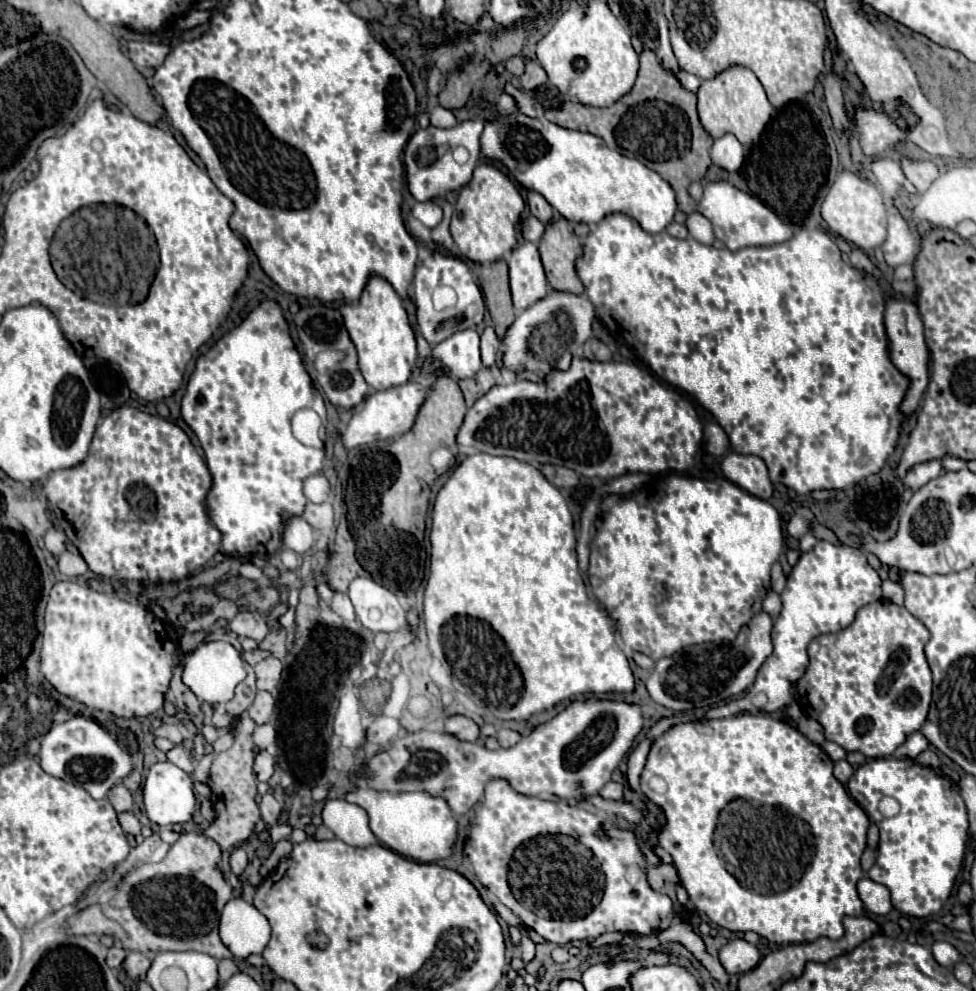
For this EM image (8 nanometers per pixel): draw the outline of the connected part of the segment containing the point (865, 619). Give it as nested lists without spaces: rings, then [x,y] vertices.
[[[888,600],[866,604],[856,612],[856,618],[848,628],[836,634],[822,634],[808,644],[810,664],[796,682],[796,702],[806,716],[814,716],[822,724],[826,740],[840,744],[848,752],[858,750],[868,758],[890,756],[912,732],[920,730],[928,714],[932,672],[924,658],[926,642],[928,628],[908,614],[904,606],[896,606]]]

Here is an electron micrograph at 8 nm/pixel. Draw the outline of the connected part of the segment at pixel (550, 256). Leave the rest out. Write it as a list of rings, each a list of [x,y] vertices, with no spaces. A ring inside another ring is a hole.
[[[562,216],[546,228],[540,240],[540,256],[546,278],[554,290],[584,294],[584,284],[576,274],[576,260],[582,256],[582,244],[574,234],[572,224]]]

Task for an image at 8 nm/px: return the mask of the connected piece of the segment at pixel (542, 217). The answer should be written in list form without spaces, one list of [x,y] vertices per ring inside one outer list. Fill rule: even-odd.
[[[528,192],[528,206],[530,206],[530,212],[542,222],[542,224],[552,224],[554,220],[554,210],[552,206],[536,192]]]

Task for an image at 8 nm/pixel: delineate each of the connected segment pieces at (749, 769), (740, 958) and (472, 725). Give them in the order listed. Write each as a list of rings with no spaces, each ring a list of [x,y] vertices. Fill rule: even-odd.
[[[742,712],[738,716],[730,718],[716,718],[716,720],[696,720],[696,722],[682,722],[670,726],[662,736],[654,738],[648,760],[644,766],[644,772],[640,776],[640,788],[644,796],[656,804],[662,812],[664,824],[658,830],[658,842],[662,848],[666,848],[672,856],[672,864],[678,870],[680,882],[688,892],[690,902],[708,916],[708,920],[716,922],[722,928],[728,928],[732,932],[756,932],[770,942],[776,944],[802,944],[802,942],[814,942],[818,938],[830,938],[840,940],[844,934],[842,918],[844,916],[860,916],[864,914],[862,900],[856,892],[856,882],[864,876],[860,868],[860,856],[866,848],[866,830],[870,826],[866,812],[856,804],[856,800],[846,792],[846,788],[836,782],[832,774],[832,760],[820,750],[820,746],[812,744],[804,734],[800,734],[796,728],[788,726],[782,720],[775,720],[770,714],[763,713],[754,715],[749,712]],[[660,748],[668,748],[666,754],[660,754]],[[658,776],[666,782],[666,792],[658,794],[650,788],[650,780]]]
[[[736,938],[720,948],[718,960],[728,974],[744,974],[752,970],[756,962],[760,962],[760,952],[754,944]]]
[[[450,716],[446,718],[446,724],[444,728],[454,734],[456,738],[464,738],[468,742],[476,742],[480,732],[478,732],[478,724],[466,716]]]

